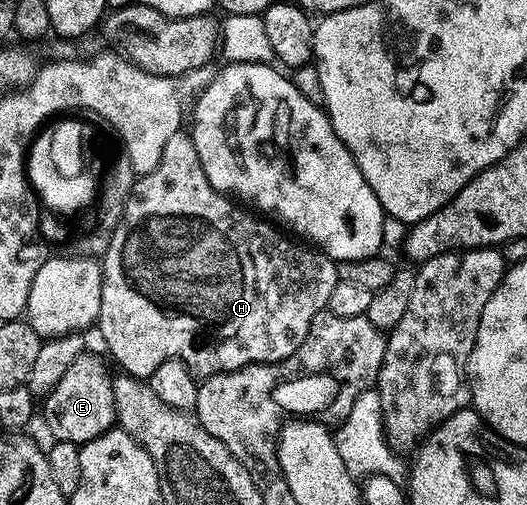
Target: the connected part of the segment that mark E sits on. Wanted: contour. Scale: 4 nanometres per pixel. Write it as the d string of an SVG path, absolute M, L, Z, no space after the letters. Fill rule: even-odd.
M84 352L61 376L41 406L41 418L47 421L47 430L57 442L82 444L101 436L116 425L113 374L95 354Z

